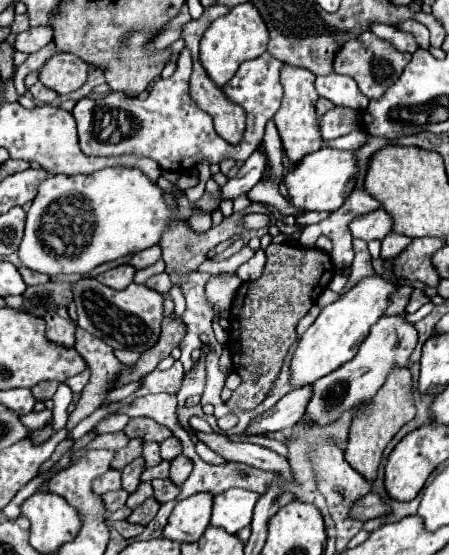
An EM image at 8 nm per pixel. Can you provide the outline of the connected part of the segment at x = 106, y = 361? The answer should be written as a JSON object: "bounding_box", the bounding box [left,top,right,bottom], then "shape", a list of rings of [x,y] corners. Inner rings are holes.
{"bounding_box":[66,328,132,431],"shape":[[[76,328],[76,344],[74,344],[74,348],[86,360],[86,364],[90,366],[92,376],[90,376],[90,382],[82,390],[80,402],[76,404],[74,412],[68,418],[66,424],[68,431],[71,431],[80,420],[90,416],[96,408],[102,406],[106,396],[118,384],[118,378],[120,378],[120,374],[124,370],[132,370],[132,366],[122,364],[114,356],[114,350],[108,344],[104,344],[104,340],[88,334],[82,328]]]}

